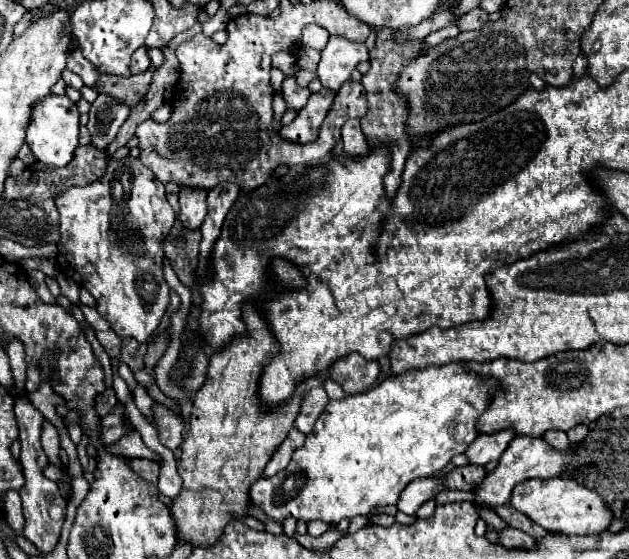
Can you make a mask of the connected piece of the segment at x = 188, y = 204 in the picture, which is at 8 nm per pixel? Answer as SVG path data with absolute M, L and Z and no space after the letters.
M181 190L181 224L189 230L199 230L207 216L207 192L205 190Z

